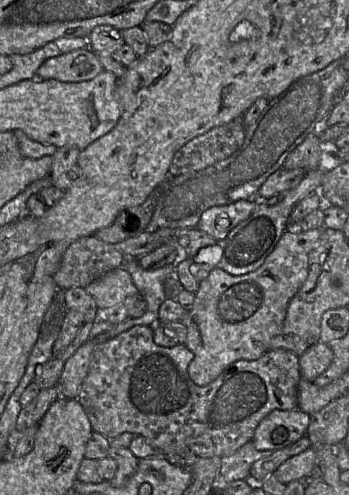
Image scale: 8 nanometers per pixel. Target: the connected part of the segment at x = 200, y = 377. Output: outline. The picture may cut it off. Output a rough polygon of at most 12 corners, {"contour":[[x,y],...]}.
{"contour":[[322,230],[283,233],[255,271],[215,268],[182,322],[198,386],[280,334]]}

